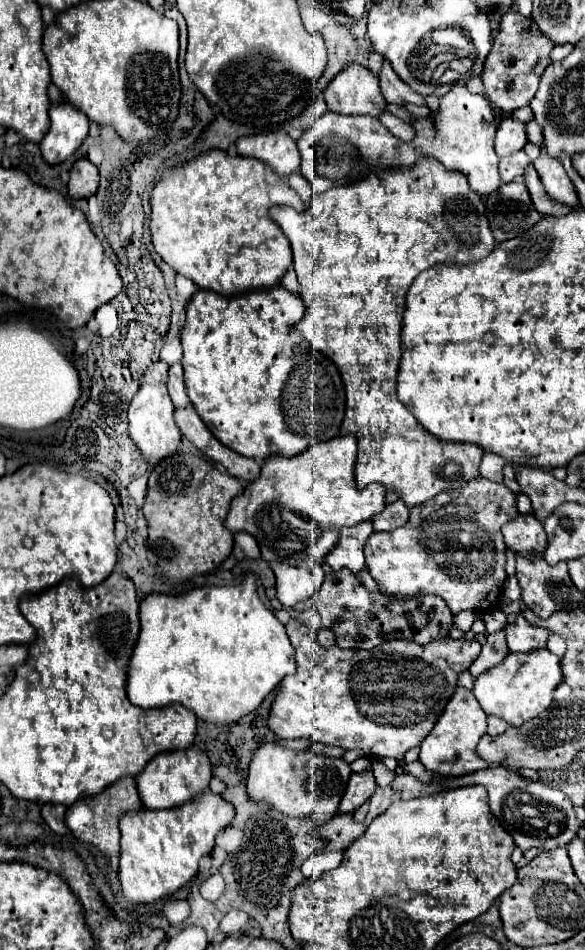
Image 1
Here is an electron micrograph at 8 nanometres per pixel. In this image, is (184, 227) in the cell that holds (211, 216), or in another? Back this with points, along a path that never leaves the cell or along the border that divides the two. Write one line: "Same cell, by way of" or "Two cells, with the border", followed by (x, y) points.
Same cell, by way of (194, 213)

